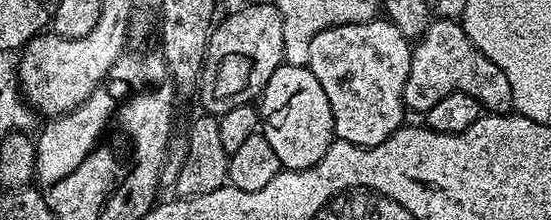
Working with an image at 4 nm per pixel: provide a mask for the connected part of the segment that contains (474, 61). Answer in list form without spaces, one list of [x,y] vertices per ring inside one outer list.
[[[454,19],[431,20],[429,27],[423,31],[421,37],[413,42],[410,50],[408,79],[404,83],[403,106],[407,110],[425,111],[436,103],[440,103],[440,99],[444,95],[467,93],[472,95],[472,99],[478,101],[487,114],[511,112],[514,104],[512,103],[512,83],[508,83],[508,75],[504,75],[504,71],[500,71],[500,67],[496,67],[496,63],[492,63],[492,59],[488,59],[488,55],[484,55],[482,48],[470,37],[467,26],[457,24],[460,23]]]

